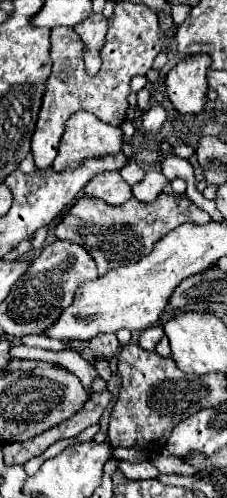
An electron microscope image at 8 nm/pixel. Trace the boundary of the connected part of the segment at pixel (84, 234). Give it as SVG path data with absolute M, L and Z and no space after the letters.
M160 195L152 203L140 203L136 199L126 201L124 205L108 205L96 197L80 197L72 209L56 225L54 235L60 241L72 241L84 247L98 265L98 275L106 275L110 269L136 263L148 255L158 239L168 231L176 229L182 223L208 223L210 215L198 209L190 199L176 199L174 195Z

